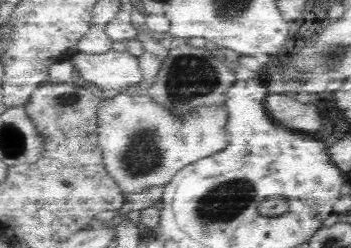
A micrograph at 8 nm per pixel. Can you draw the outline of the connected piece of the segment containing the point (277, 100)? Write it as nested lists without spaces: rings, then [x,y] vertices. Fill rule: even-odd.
[[[270,94],[266,106],[271,117],[288,128],[317,131],[323,123],[321,109],[317,105],[291,99],[286,94]]]

